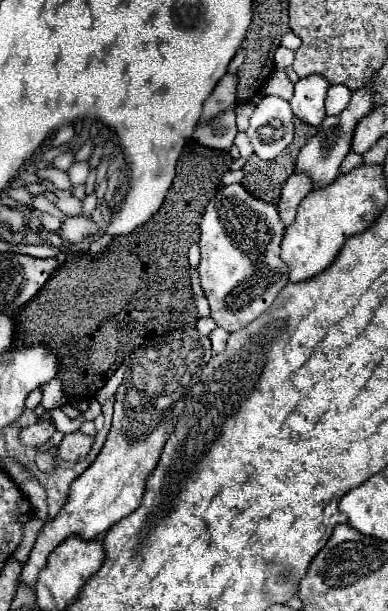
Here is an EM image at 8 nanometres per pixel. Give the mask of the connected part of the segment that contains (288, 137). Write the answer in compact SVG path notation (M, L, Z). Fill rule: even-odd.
M265 95L255 113L247 137L261 159L275 159L293 141L293 113L285 99Z

